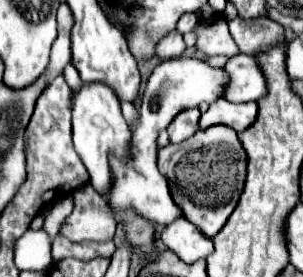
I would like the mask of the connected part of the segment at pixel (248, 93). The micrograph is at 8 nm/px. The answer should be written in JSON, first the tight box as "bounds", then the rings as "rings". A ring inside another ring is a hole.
{"bounds":[224,55,266,103],"rings":[[[234,55],[224,65],[226,75],[230,75],[230,83],[226,85],[224,99],[232,103],[248,103],[258,101],[262,95],[266,95],[266,81],[256,65],[256,59],[252,55]]]}

